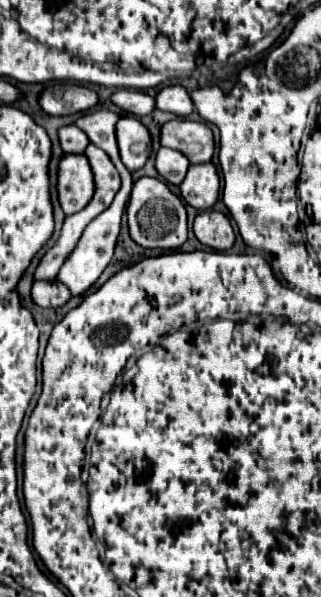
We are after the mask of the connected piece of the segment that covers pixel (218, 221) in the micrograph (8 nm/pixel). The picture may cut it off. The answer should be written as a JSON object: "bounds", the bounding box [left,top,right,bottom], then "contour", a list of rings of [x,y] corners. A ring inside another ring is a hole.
{"bounds":[193,211,235,251],"contour":[[[201,211],[195,217],[193,231],[203,245],[215,251],[227,251],[235,243],[235,231],[231,227],[231,221],[219,211]]]}

